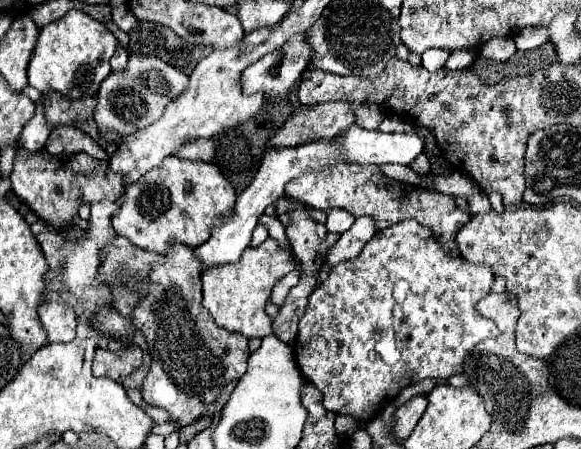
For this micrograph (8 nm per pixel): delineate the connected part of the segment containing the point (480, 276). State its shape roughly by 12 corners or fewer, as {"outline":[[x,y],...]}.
{"outline":[[400,222],[338,262],[292,344],[374,420],[494,334],[490,266]]}

